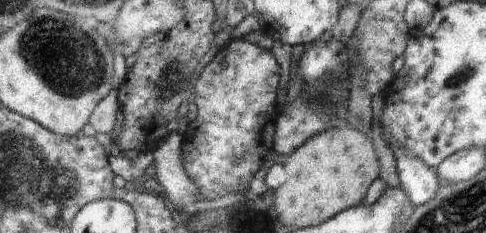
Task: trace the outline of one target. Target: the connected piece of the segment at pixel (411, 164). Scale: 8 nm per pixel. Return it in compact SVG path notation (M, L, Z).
M391 143L390 147L396 159L400 186L407 193L412 207L431 201L440 187L435 170L411 155L405 147L395 146L395 143Z

